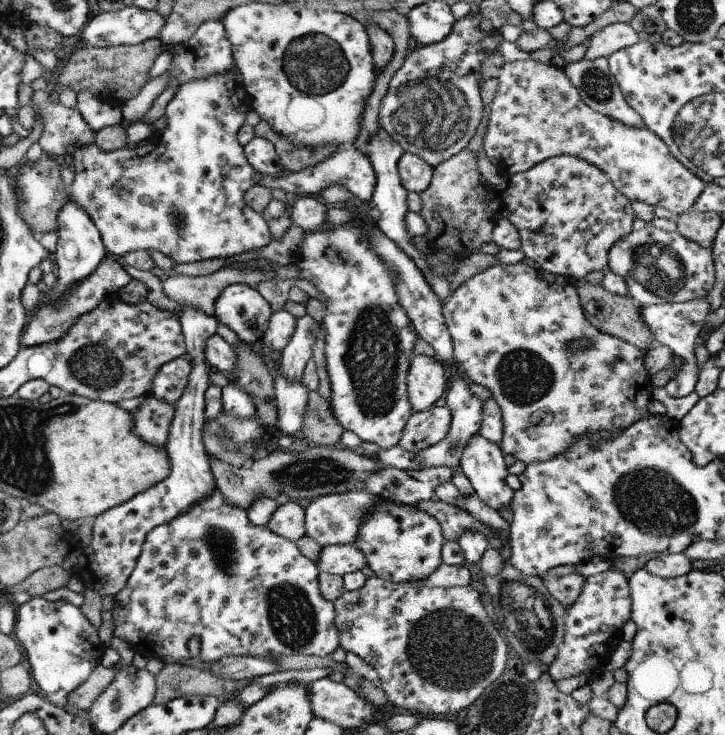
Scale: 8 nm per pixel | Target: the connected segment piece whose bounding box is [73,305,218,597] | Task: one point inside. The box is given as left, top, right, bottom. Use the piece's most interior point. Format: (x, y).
(106, 562)

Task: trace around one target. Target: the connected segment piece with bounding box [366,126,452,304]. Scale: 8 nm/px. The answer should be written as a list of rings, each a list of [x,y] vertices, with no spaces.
[[[380,126],[367,142],[366,154],[372,163],[374,174],[376,175],[376,184],[371,196],[374,206],[380,211],[380,220],[376,222],[376,226],[384,231],[386,236],[389,236],[402,250],[415,260],[417,267],[422,271],[425,279],[429,282],[431,289],[438,295],[442,304],[448,300],[452,291],[449,287],[449,282],[446,277],[438,277],[433,273],[431,266],[428,264],[427,255],[420,254],[412,243],[412,236],[406,230],[405,216],[408,212],[406,204],[406,195],[408,191],[402,186],[399,172],[397,169],[398,161],[404,154],[405,150],[386,132],[386,129]]]

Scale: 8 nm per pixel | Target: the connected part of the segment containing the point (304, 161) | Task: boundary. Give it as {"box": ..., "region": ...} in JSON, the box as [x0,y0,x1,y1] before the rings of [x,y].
{"box":[255,121,338,172],"region":[[[260,121],[255,126],[255,136],[267,138],[274,143],[281,165],[290,172],[305,169],[307,166],[315,165],[325,158],[328,158],[338,147],[296,147],[287,139],[274,133],[272,127],[264,121]]]}

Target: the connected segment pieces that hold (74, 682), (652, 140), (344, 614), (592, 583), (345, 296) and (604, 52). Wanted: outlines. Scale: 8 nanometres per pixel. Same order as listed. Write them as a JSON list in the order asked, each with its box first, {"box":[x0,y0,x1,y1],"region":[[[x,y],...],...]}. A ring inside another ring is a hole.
[{"box":[13,597,104,707],"region":[[[30,597],[18,606],[13,630],[24,650],[25,663],[30,668],[37,690],[42,690],[57,707],[68,703],[68,695],[83,684],[103,658],[104,648],[98,630],[80,608],[65,600],[50,601],[43,597]]]},{"box":[484,59,708,216],"region":[[[533,59],[506,63],[501,69],[498,89],[490,104],[489,125],[484,137],[484,152],[502,177],[526,172],[552,157],[570,155],[600,167],[609,181],[632,202],[638,200],[648,206],[662,206],[679,216],[692,208],[708,183],[686,168],[671,152],[666,143],[646,127],[626,126],[622,121],[603,115],[590,108],[570,82],[562,68]]]},{"box":[333,577,508,718],"region":[[[373,577],[358,590],[344,591],[333,603],[341,647],[357,654],[379,674],[390,704],[411,710],[422,718],[456,716],[498,680],[506,668],[508,644],[486,615],[478,590],[470,585],[424,587]]]},{"box":[546,568,631,682],"region":[[[612,568],[587,577],[577,601],[566,607],[564,640],[546,674],[555,682],[586,673],[590,681],[606,671],[604,664],[620,642],[623,624],[631,618],[631,604],[628,576],[622,571]]]},{"box":[287,196,416,449],"region":[[[302,196],[301,198],[298,198],[292,206],[290,206],[290,211],[287,215],[291,218],[291,222],[300,226],[300,228],[302,228],[306,233],[303,242],[294,253],[295,261],[293,263],[296,263],[302,269],[302,279],[312,282],[312,284],[314,284],[314,286],[316,286],[316,288],[320,290],[326,298],[328,298],[327,302],[322,301],[323,304],[326,305],[326,316],[322,325],[325,326],[326,331],[325,367],[327,368],[326,372],[328,373],[331,384],[332,396],[329,402],[331,403],[333,415],[336,417],[339,424],[343,426],[344,430],[354,432],[354,434],[359,436],[364,442],[374,442],[374,444],[381,446],[382,449],[389,449],[399,444],[402,431],[404,430],[408,419],[415,412],[410,404],[407,391],[407,372],[410,366],[411,356],[413,355],[412,350],[414,350],[416,342],[415,334],[412,333],[414,328],[411,326],[410,319],[406,316],[404,309],[398,304],[394,286],[396,276],[393,274],[393,271],[389,266],[386,263],[383,263],[382,260],[376,256],[376,253],[369,247],[369,243],[365,237],[365,228],[367,226],[350,226],[350,228],[346,228],[346,226],[342,225],[340,228],[336,228],[335,230],[324,230],[322,226],[326,224],[326,212],[329,207],[330,206],[326,204],[326,202],[313,196]]]},{"box":[585,23,638,59],"region":[[[610,23],[603,28],[597,28],[589,38],[590,44],[585,52],[587,59],[598,57],[608,58],[617,50],[638,43],[638,33],[630,23]]]}]

